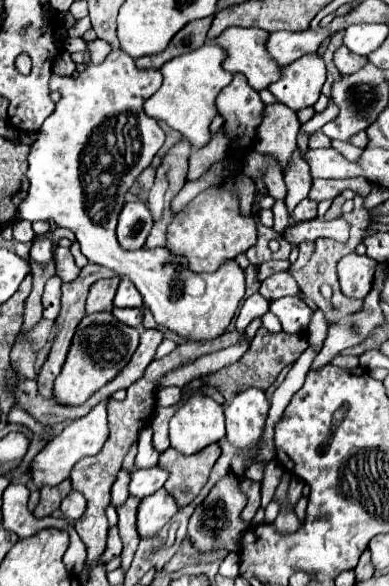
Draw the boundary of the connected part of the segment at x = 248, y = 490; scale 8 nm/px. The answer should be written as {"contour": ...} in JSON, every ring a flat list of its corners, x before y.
{"contour":[[242,476,242,490,248,496,248,504,242,510,242,518,246,522,250,522,254,518,254,514,256,514,256,510,261,507,261,484,258,484,258,482,250,482,248,478]]}

